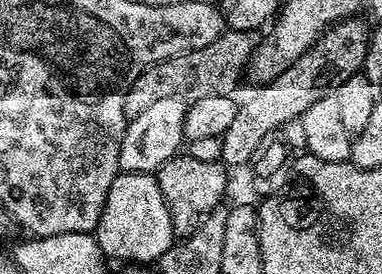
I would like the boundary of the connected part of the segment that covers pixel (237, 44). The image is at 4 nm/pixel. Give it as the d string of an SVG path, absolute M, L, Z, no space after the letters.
M226 28L225 32L219 35L219 39L215 39L215 43L207 43L207 47L189 49L186 53L180 53L166 61L148 65L127 91L126 118L140 115L142 111L147 111L147 107L163 99L179 99L192 103L199 99L207 99L211 95L228 97L236 94L237 84L240 83L241 77L243 81L246 76L249 60L257 50L258 44L257 33Z

